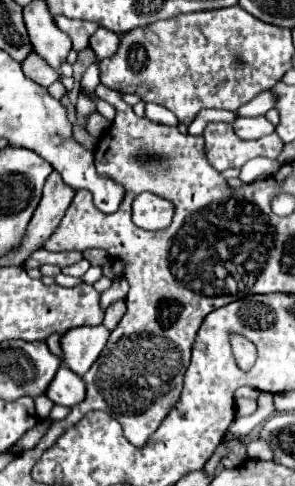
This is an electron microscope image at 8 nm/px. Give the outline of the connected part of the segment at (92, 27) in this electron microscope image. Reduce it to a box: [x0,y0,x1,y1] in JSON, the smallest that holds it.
[54,16,96,52]

